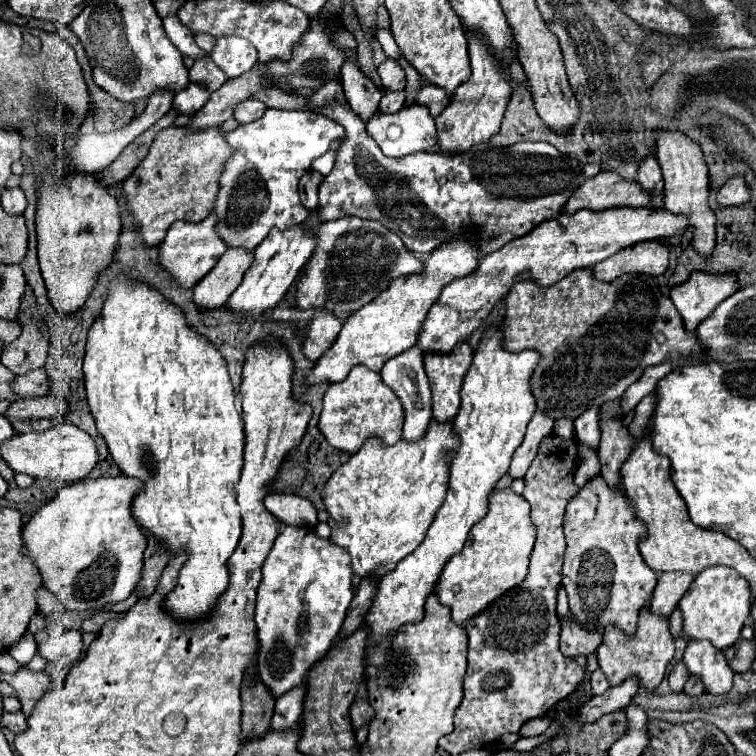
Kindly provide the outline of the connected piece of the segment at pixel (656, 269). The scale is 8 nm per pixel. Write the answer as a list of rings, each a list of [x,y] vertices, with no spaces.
[[[645,240],[597,262],[591,272],[597,280],[613,282],[621,274],[661,276],[669,266],[669,250],[659,240]]]

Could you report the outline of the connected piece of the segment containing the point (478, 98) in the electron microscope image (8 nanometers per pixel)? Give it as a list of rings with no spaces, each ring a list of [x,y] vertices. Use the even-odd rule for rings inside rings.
[[[469,40],[469,56],[473,68],[471,78],[457,88],[449,106],[435,118],[439,148],[447,154],[469,152],[471,146],[487,142],[491,136],[495,136],[501,128],[501,118],[513,92],[513,88],[509,88],[509,84],[501,80],[497,64],[493,64],[493,60],[489,60],[489,56],[481,52],[481,44],[477,44],[477,40]]]

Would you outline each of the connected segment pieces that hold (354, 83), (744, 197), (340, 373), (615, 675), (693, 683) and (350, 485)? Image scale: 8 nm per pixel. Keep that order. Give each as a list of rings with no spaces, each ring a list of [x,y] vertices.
[[[343,64],[341,82],[343,82],[345,96],[349,100],[351,110],[363,122],[367,122],[379,110],[381,92],[375,88],[375,84],[359,68],[353,68],[353,64]]]
[[[743,174],[731,176],[717,192],[717,202],[721,206],[741,206],[751,200],[751,190],[743,178]]]
[[[467,236],[461,240],[451,240],[449,244],[443,244],[443,248],[439,248],[437,252],[431,252],[431,256],[425,260],[423,274],[407,278],[401,276],[401,280],[389,284],[389,288],[381,292],[377,300],[365,304],[361,312],[355,312],[353,316],[347,318],[333,346],[315,362],[313,370],[305,378],[305,384],[313,386],[321,382],[331,382],[331,384],[341,382],[347,378],[349,370],[357,364],[363,364],[369,370],[379,372],[389,358],[415,346],[417,324],[421,324],[425,312],[429,312],[429,304],[433,304],[433,300],[441,294],[441,288],[445,284],[467,276],[477,262],[479,262],[477,248],[469,244]]]
[[[643,608],[639,614],[639,626],[635,636],[625,636],[625,632],[613,626],[605,628],[603,644],[597,648],[597,660],[607,676],[609,686],[617,686],[627,678],[637,678],[641,688],[655,690],[665,678],[673,652],[675,652],[675,644],[669,632],[669,620],[657,620],[657,616],[649,612],[649,608]]]
[[[691,676],[691,678],[687,680],[687,684],[685,684],[685,694],[691,696],[691,698],[699,698],[703,692],[705,692],[705,690],[701,688],[701,682],[697,680],[697,676]]]
[[[433,420],[433,428],[429,428],[421,444],[405,444],[405,440],[399,440],[397,446],[385,448],[381,440],[367,440],[361,450],[351,456],[339,470],[335,470],[327,480],[321,498],[325,502],[325,510],[329,512],[329,540],[349,552],[351,570],[355,576],[381,578],[389,574],[391,570],[395,570],[397,562],[411,554],[425,538],[427,528],[431,526],[433,516],[437,514],[437,508],[445,498],[447,468],[443,452],[445,448],[449,448],[449,444],[453,444],[453,426]]]

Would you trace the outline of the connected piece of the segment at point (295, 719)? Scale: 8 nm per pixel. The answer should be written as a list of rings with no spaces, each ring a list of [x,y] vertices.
[[[303,682],[301,686],[291,688],[283,696],[277,698],[275,704],[275,716],[271,720],[271,726],[275,730],[283,728],[295,728],[299,724],[299,716],[303,714],[303,700],[307,694],[307,684]]]

